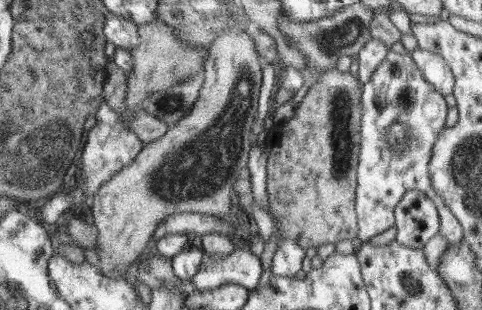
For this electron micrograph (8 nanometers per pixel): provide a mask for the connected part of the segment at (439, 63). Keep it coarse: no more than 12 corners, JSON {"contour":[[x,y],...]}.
{"contour":[[417,47],[410,53],[422,75],[441,95],[454,77],[440,55]]}

